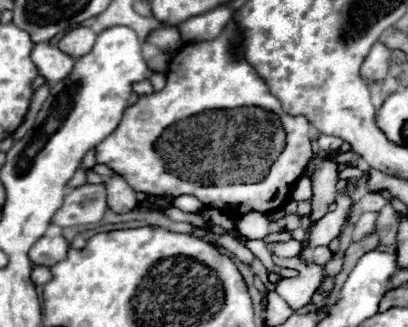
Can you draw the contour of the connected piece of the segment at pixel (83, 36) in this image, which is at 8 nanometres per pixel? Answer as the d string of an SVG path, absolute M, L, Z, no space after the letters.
M76 27L72 31L68 31L60 41L58 41L58 49L64 51L66 55L78 59L88 55L88 51L92 51L96 41L96 33L90 27Z

